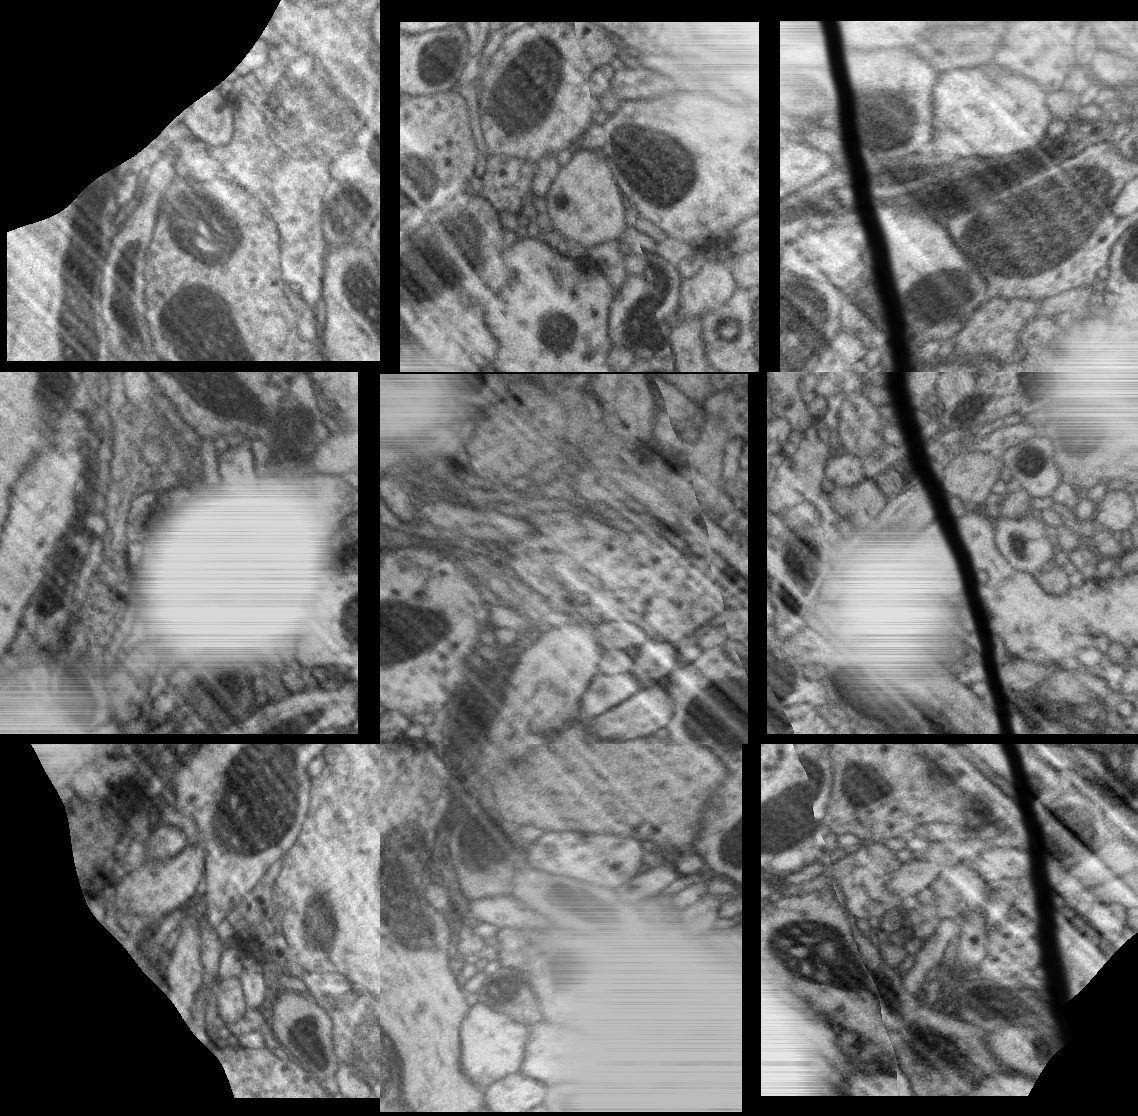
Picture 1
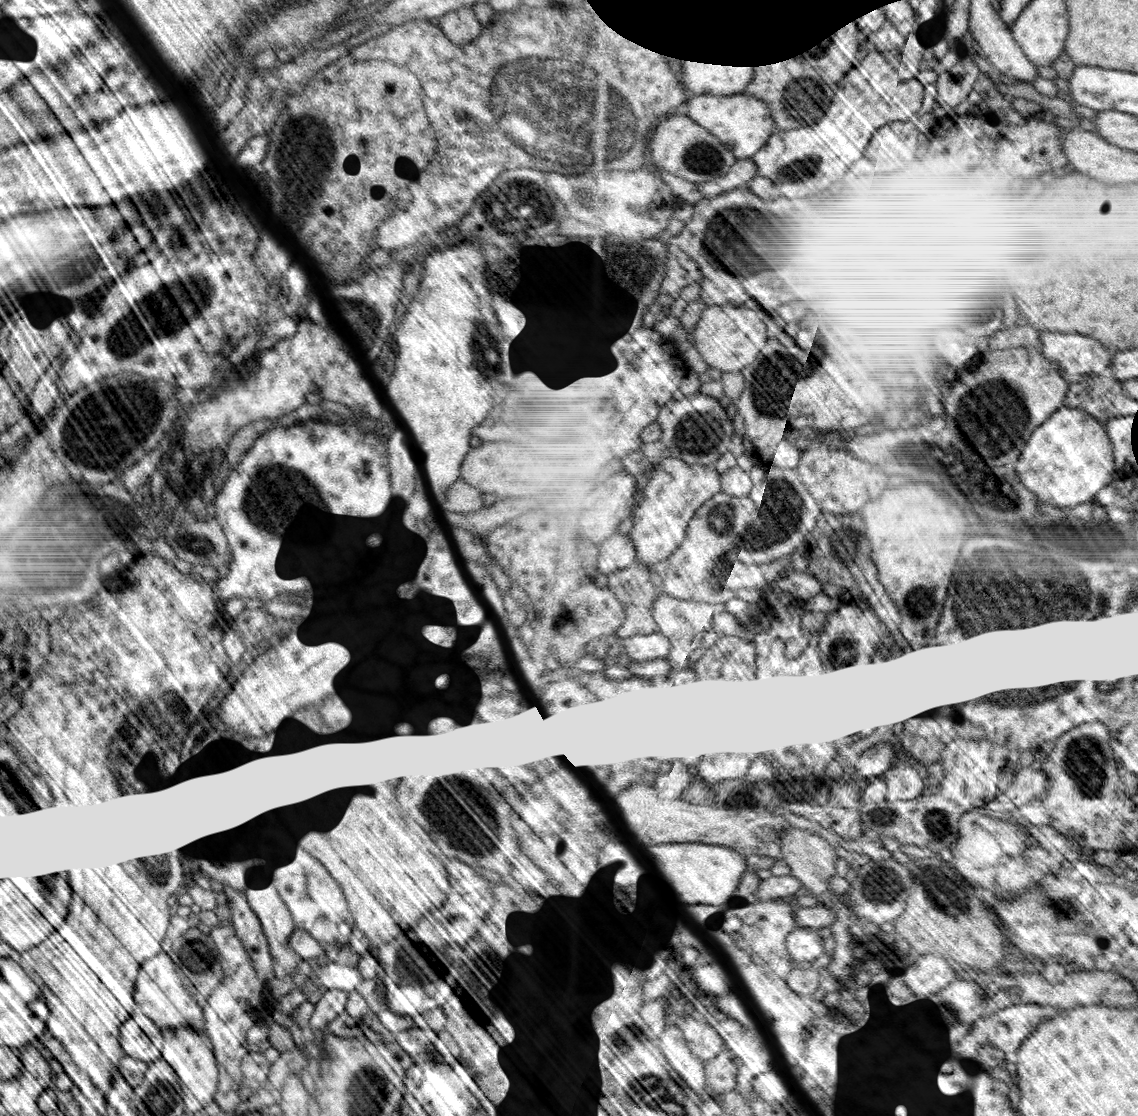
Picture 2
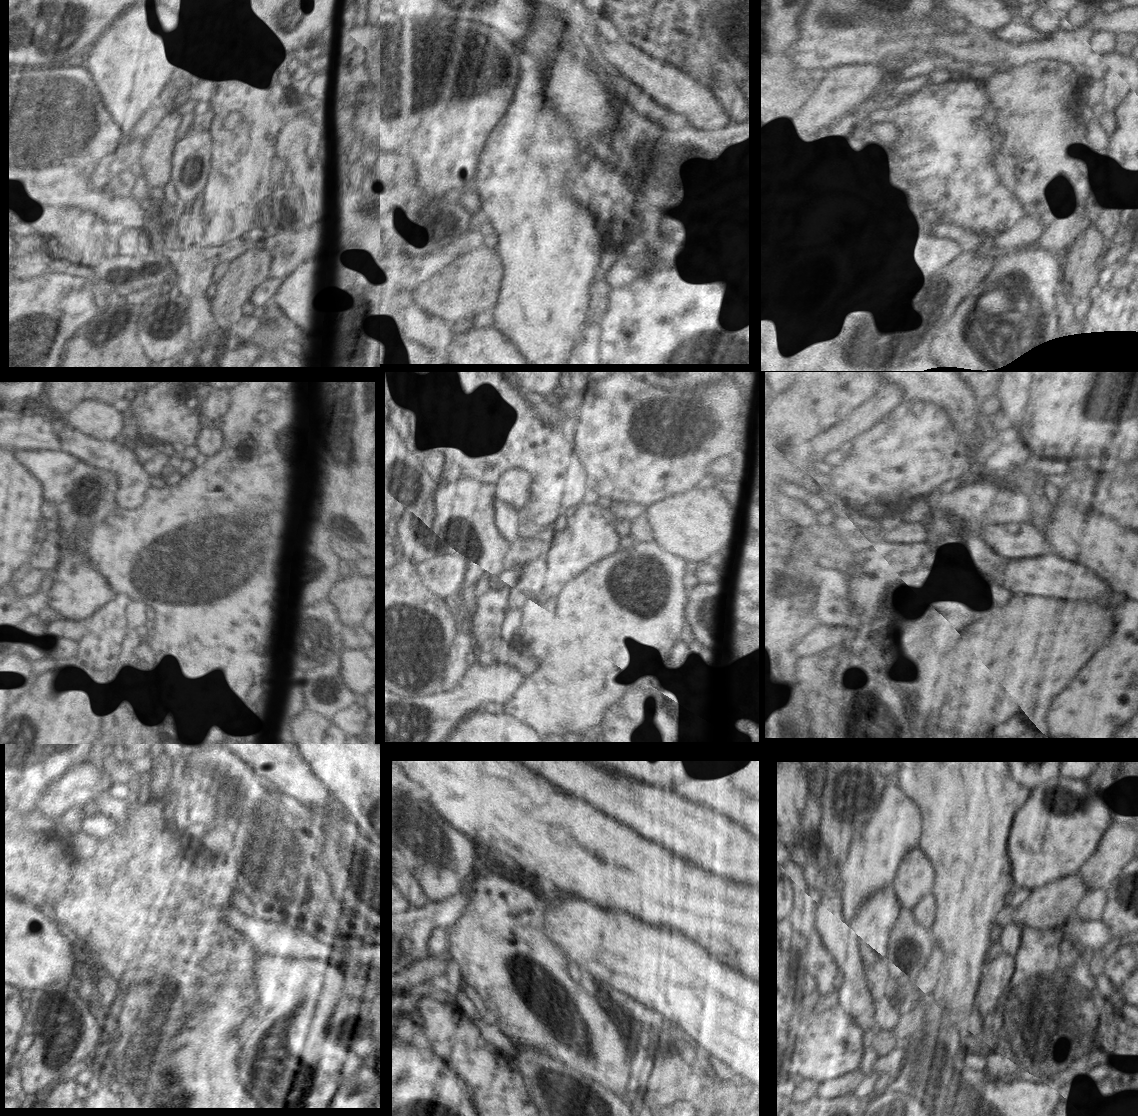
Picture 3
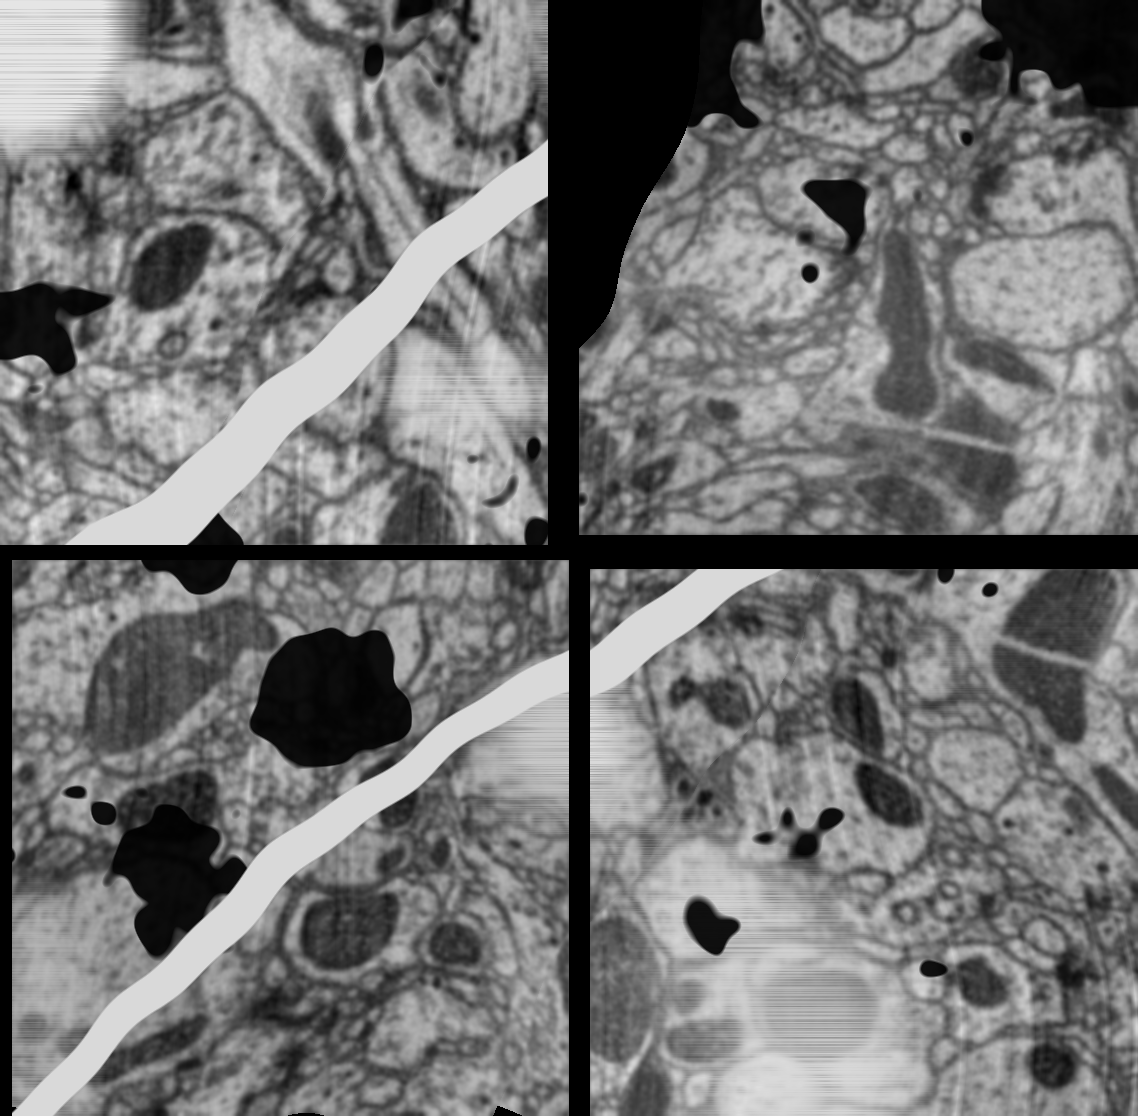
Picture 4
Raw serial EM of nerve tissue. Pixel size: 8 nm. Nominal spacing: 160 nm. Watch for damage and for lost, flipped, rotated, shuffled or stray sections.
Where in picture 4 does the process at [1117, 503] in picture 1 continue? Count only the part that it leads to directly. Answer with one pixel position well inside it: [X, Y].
[274, 826]

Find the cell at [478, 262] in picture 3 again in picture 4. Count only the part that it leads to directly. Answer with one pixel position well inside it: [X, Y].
[251, 494]

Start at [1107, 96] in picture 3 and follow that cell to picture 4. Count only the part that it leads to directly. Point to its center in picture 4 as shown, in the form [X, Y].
[905, 147]

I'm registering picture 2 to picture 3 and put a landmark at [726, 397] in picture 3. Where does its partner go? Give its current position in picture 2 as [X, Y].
[706, 221]

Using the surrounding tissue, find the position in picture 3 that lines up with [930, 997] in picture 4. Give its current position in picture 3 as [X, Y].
[421, 564]

